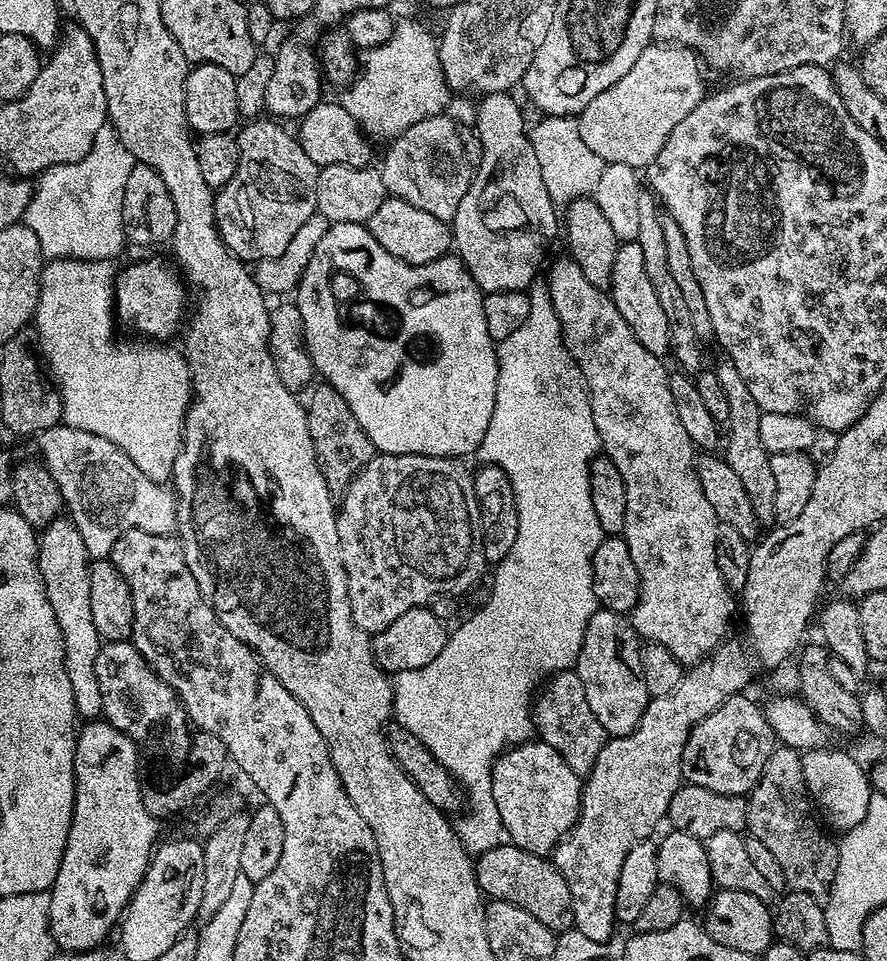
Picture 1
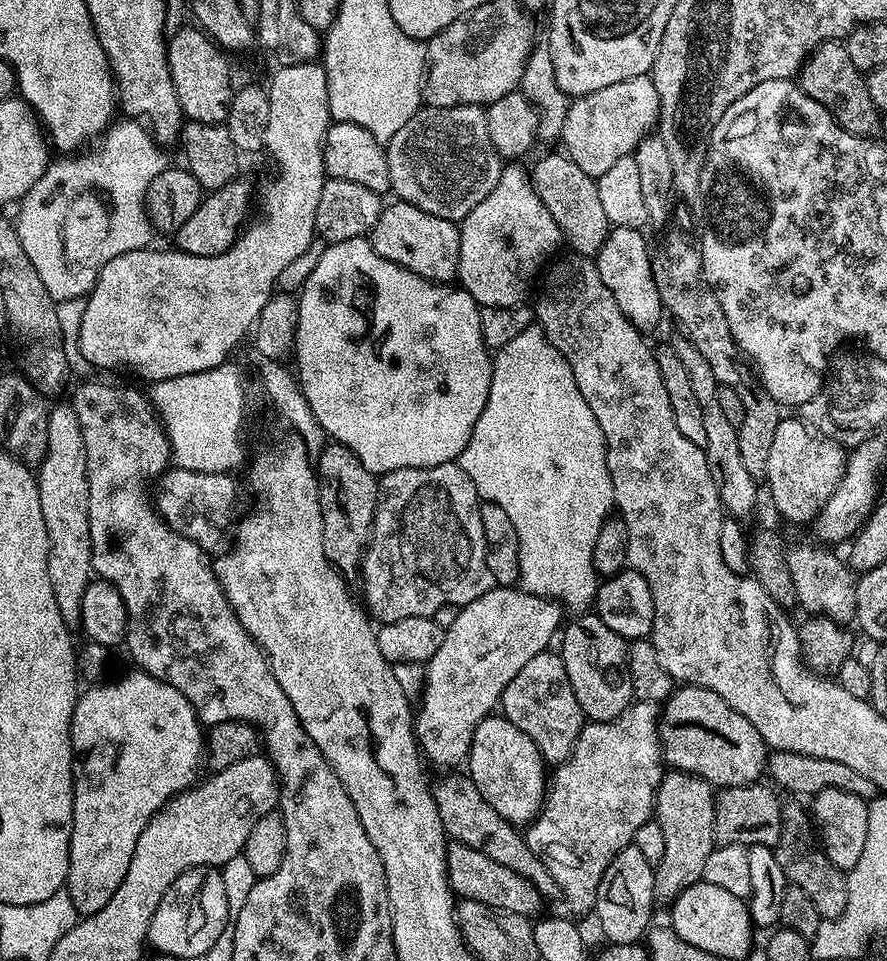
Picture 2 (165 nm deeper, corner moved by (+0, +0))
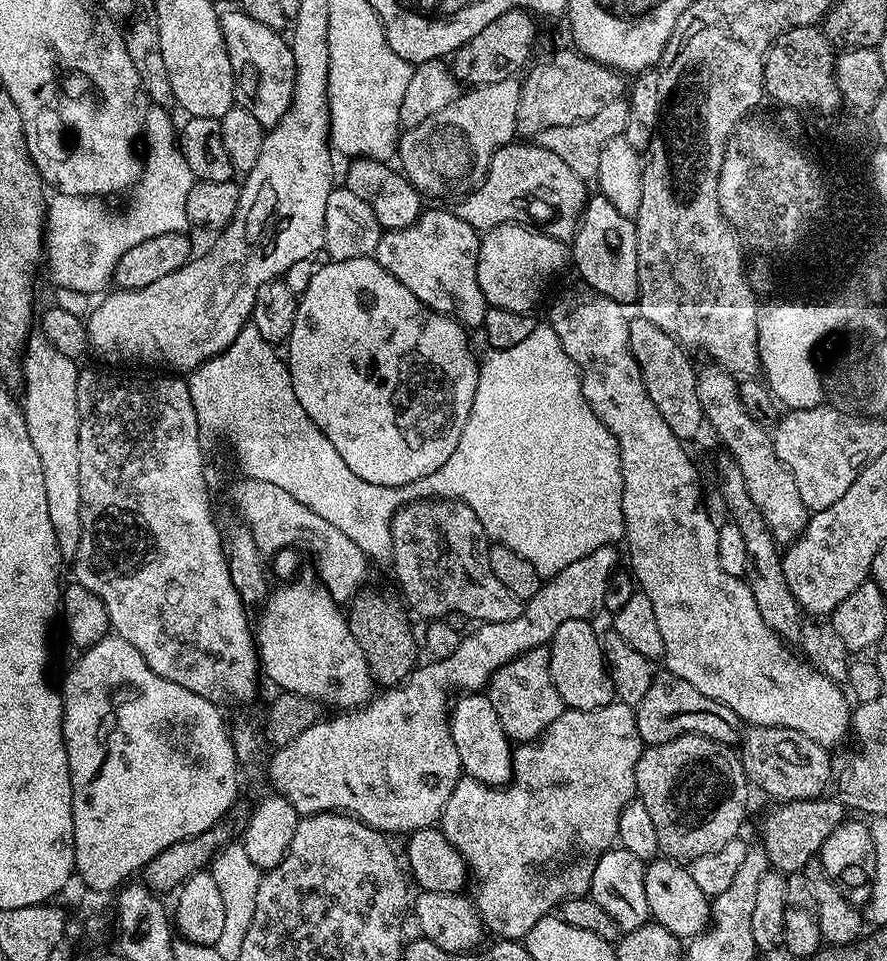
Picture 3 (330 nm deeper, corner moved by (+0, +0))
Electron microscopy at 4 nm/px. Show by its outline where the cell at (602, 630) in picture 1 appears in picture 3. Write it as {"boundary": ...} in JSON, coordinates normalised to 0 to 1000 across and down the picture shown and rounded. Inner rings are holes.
{"boundary":[[[662,645],[634,647],[634,651],[625,656],[618,674],[618,696],[625,706],[625,714],[629,714],[629,722],[637,734],[652,739],[670,739],[689,733],[692,728],[690,707],[685,700],[685,692],[681,689],[679,662],[675,657],[672,659],[667,651]]]}

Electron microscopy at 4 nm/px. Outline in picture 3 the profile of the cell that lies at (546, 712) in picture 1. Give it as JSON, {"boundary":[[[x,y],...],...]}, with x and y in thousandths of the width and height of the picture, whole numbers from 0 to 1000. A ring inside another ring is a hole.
{"boundary":[[[603,674],[566,693],[550,709],[550,729],[557,735],[557,743],[561,743],[574,770],[604,770],[617,758],[622,757],[625,747],[629,747],[629,743],[636,741],[638,734],[629,722],[629,714],[625,714],[619,693],[618,674]]]}

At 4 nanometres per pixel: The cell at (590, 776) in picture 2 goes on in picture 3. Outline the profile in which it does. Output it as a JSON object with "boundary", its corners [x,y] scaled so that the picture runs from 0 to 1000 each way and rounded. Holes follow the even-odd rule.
{"boundary":[[[691,730],[679,735],[678,737],[671,737],[670,739],[652,739],[651,737],[637,736],[634,743],[629,743],[629,747],[625,747],[622,757],[617,758],[611,765],[604,770],[596,770],[594,772],[586,772],[581,775],[579,781],[577,784],[577,810],[573,813],[570,818],[556,818],[554,816],[545,816],[538,812],[530,812],[526,810],[521,810],[512,818],[512,826],[507,826],[507,835],[503,835],[501,840],[501,845],[497,847],[494,854],[494,861],[497,866],[503,868],[503,872],[510,877],[516,886],[521,889],[521,893],[528,899],[528,906],[530,908],[531,915],[537,916],[537,932],[534,931],[534,940],[537,945],[541,949],[541,954],[546,960],[547,967],[551,971],[556,970],[556,975],[563,976],[565,978],[579,978],[583,980],[590,979],[591,975],[595,973],[595,970],[602,964],[602,959],[607,959],[612,955],[612,953],[619,952],[632,940],[632,938],[640,937],[645,933],[662,933],[667,927],[667,911],[670,909],[670,901],[674,901],[674,893],[680,887],[685,886],[687,882],[691,881],[697,874],[697,851],[701,851],[701,843],[707,839],[707,837],[713,834],[713,831],[718,827],[717,823],[717,798],[719,797],[719,789],[726,784],[727,774],[724,772],[724,768],[719,764],[719,751],[717,750],[717,742],[715,740],[714,734],[700,733],[698,730]]]}

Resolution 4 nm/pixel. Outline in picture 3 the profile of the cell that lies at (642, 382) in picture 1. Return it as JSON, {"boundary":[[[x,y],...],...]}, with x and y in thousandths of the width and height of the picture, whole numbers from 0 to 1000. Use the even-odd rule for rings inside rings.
{"boundary":[[[653,299],[638,301],[619,318],[616,335],[625,343],[625,348],[629,348],[629,356],[634,356],[634,364],[638,364],[638,368],[643,368],[643,373],[649,378],[654,388],[654,405],[665,427],[670,427],[674,439],[679,439],[679,443],[683,447],[688,447],[688,452],[692,452],[692,456],[697,460],[699,496],[701,497],[701,535],[703,536],[702,565],[708,566],[709,588],[707,587],[707,590],[710,592],[720,615],[726,616],[728,622],[733,622],[733,626],[737,631],[737,640],[742,647],[742,656],[746,660],[746,672],[749,673],[747,694],[764,706],[769,706],[769,710],[778,710],[778,714],[782,714],[782,718],[789,719],[790,722],[796,722],[796,726],[805,726],[805,730],[814,730],[814,735],[823,735],[823,739],[828,739],[828,743],[832,743],[840,754],[877,755],[878,758],[900,760],[900,764],[909,764],[913,768],[918,768],[918,772],[922,772],[928,778],[941,779],[941,774],[949,773],[952,765],[954,767],[957,765],[961,752],[962,738],[956,737],[958,728],[953,717],[944,709],[931,706],[931,701],[927,701],[915,694],[899,680],[897,684],[893,680],[896,677],[880,666],[879,661],[868,651],[864,651],[864,643],[859,643],[859,638],[855,635],[855,626],[850,626],[850,618],[844,614],[842,607],[835,600],[818,597],[818,593],[814,593],[814,585],[809,585],[809,556],[812,552],[808,542],[805,543],[798,538],[798,533],[794,530],[793,522],[789,521],[789,491],[785,488],[784,481],[776,476],[775,468],[771,467],[775,466],[772,459],[764,457],[760,447],[755,447],[755,443],[751,443],[746,431],[742,431],[742,422],[737,422],[737,418],[733,418],[733,410],[728,408],[728,398],[724,398],[724,385],[719,385],[719,377],[710,364],[710,345],[708,343],[710,329],[709,326],[703,326],[707,325],[705,317],[683,310],[683,306],[674,306],[674,302],[669,300]]]}

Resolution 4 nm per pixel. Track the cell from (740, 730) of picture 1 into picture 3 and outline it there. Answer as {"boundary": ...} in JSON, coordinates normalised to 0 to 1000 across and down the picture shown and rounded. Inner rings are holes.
{"boundary":[[[745,698],[735,708],[732,720],[724,730],[716,734],[719,764],[727,776],[755,772],[766,766],[795,766],[811,774],[830,776],[837,770],[837,750],[823,735],[814,735],[814,730],[805,730],[805,726],[796,726],[796,722],[782,718],[778,710],[769,710],[758,699]]]}

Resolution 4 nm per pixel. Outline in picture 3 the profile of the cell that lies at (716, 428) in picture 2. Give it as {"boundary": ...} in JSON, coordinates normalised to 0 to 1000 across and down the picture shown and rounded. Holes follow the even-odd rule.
{"boundary":[[[823,472],[815,473],[807,479],[807,491],[812,494],[812,516],[816,519],[822,535],[825,536],[822,537],[824,544],[830,545],[832,552],[837,552],[837,560],[841,560],[843,578],[841,607],[850,618],[850,626],[855,626],[855,635],[858,636],[859,643],[864,643],[864,651],[873,655],[880,666],[890,671],[901,671],[904,634],[897,627],[895,618],[886,606],[880,571],[870,561],[859,535],[852,530],[850,522],[846,522],[846,514],[841,514],[841,497],[837,497],[837,489],[832,489],[832,481]]]}

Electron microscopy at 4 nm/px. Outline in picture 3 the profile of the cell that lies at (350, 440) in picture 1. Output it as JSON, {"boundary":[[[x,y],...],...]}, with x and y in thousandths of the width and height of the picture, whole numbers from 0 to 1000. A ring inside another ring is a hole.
{"boundary":[[[419,616],[416,620],[410,619],[402,619],[396,625],[397,637],[391,638],[392,650],[399,664],[404,664],[404,672],[408,672],[408,681],[413,681],[421,709],[425,713],[433,712],[428,714],[434,717],[445,716],[459,708],[464,696],[471,691],[469,662],[460,650],[461,638],[450,623],[441,624],[428,616]]]}

